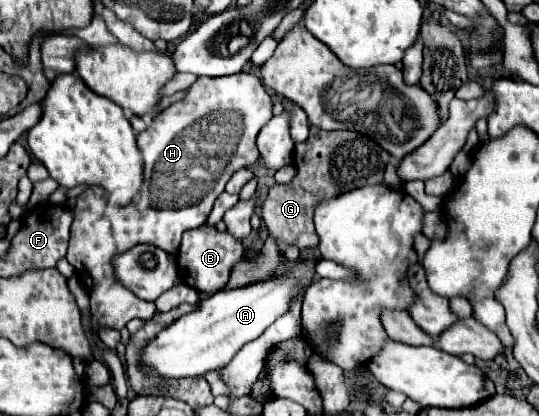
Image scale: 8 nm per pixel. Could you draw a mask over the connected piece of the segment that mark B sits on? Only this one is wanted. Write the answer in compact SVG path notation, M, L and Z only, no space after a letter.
M204 223L200 229L190 229L182 237L182 243L180 243L180 249L176 255L178 277L188 287L192 287L200 293L214 295L226 287L226 283L230 281L230 273L232 273L234 265L240 261L246 261L246 259L248 259L248 255L246 255L246 249L244 249L240 239L230 235L228 231L220 233L216 227Z

